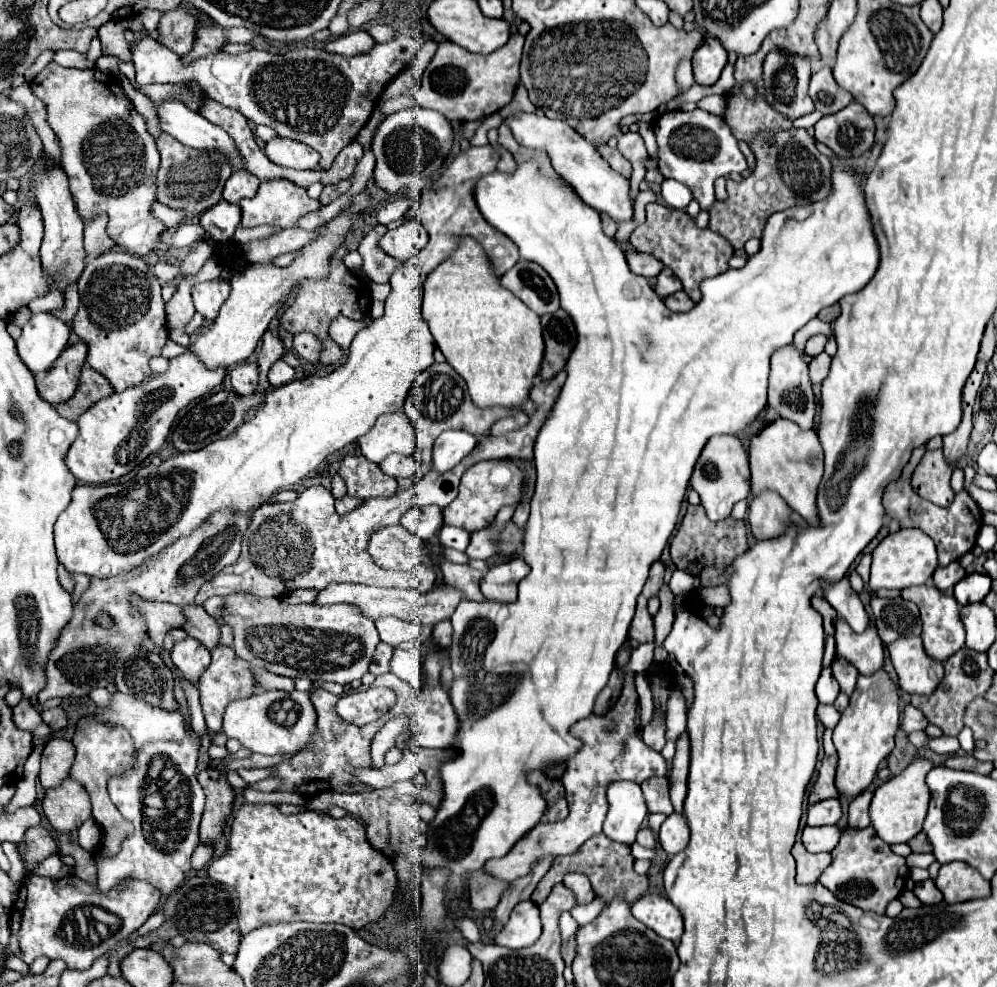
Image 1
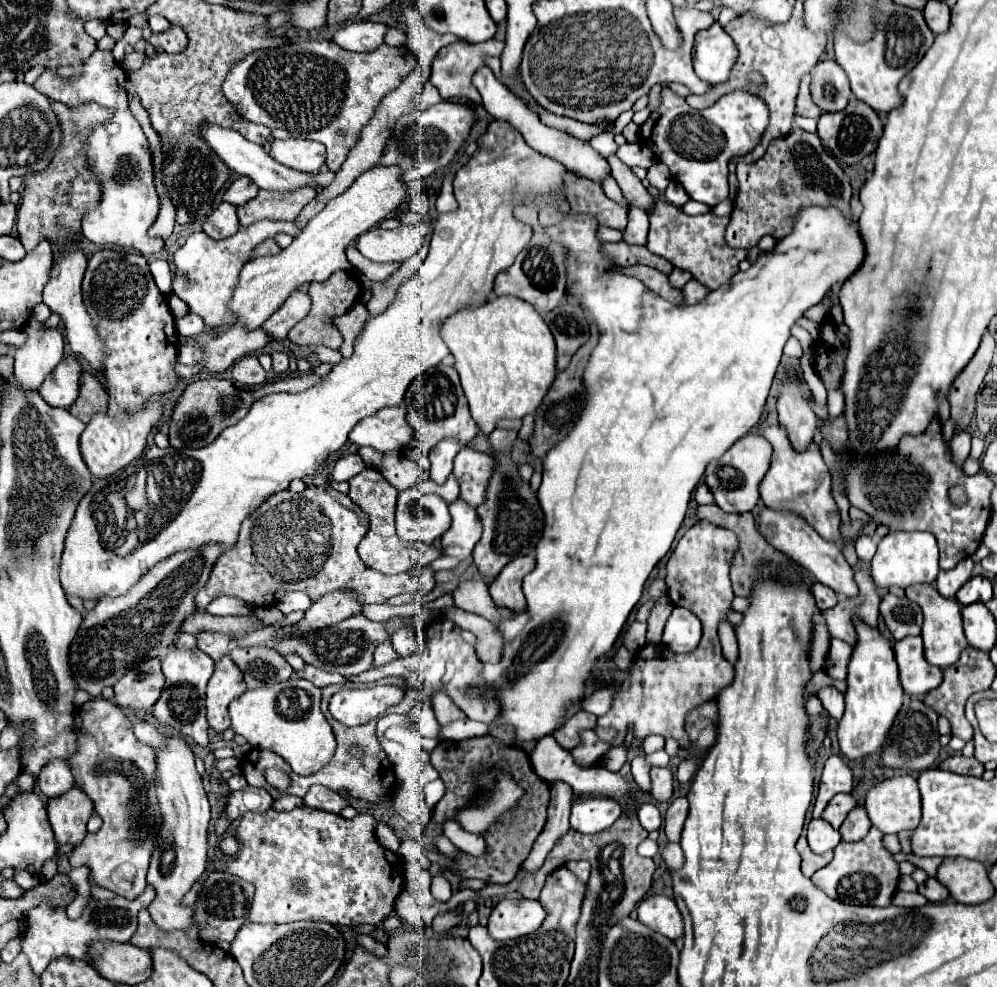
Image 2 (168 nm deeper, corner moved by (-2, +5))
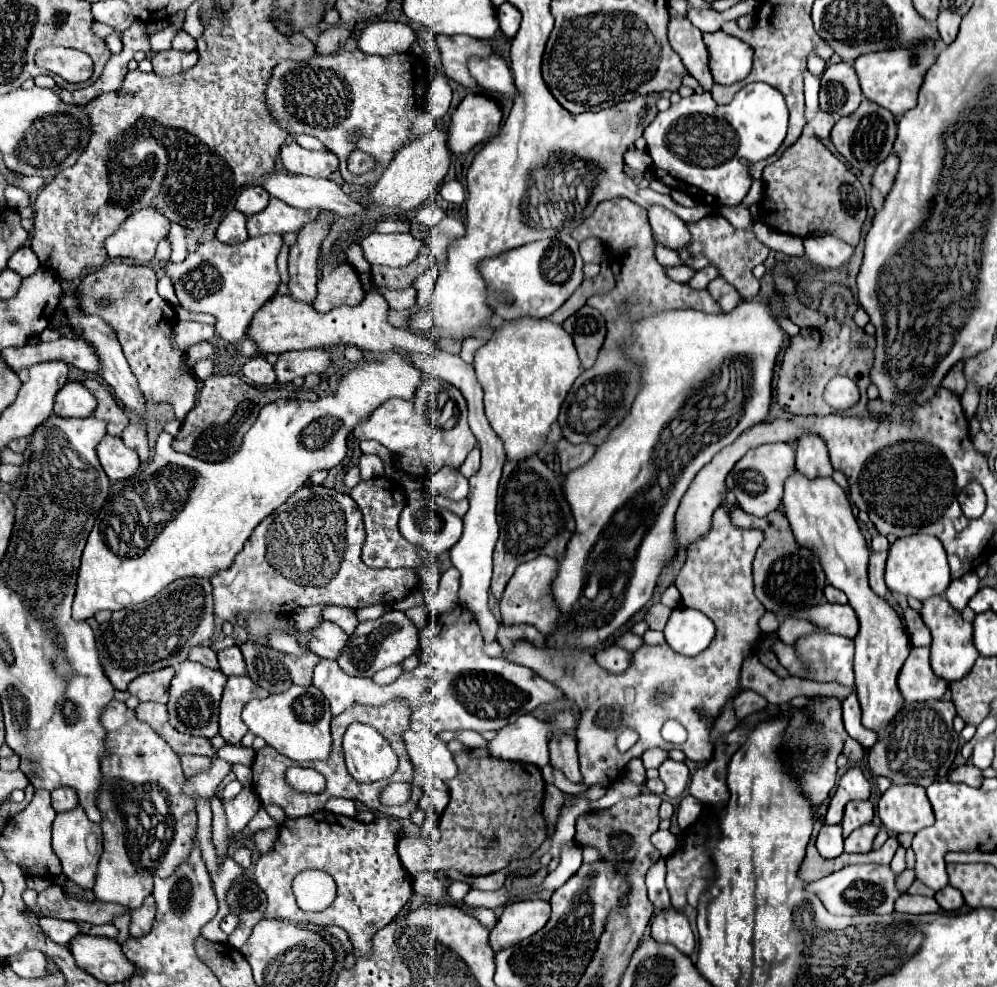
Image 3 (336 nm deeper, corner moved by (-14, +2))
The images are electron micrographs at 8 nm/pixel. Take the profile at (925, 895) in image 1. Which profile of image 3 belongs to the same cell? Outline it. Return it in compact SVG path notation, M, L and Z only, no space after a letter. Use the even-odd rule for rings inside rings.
M946 886L946 888L938 890L934 898L942 906L942 910L946 910L946 912L954 912L954 910L958 910L964 904L962 892L956 890L956 888L952 888L952 886Z

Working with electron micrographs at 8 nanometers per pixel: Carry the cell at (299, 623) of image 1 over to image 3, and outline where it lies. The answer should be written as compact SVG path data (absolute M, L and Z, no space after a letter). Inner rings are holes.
M390 610L384 616L376 620L366 620L360 622L354 630L354 634L348 638L344 650L338 656L338 666L348 674L348 676L366 676L372 678L378 670L400 664L408 656L412 656L420 646L420 630L416 630L414 622L398 610ZM364 646L364 652L362 652Z

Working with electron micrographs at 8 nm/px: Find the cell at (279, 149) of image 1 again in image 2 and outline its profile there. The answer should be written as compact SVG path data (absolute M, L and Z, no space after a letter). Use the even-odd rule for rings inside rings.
M310 139L274 141L270 155L286 167L306 173L318 173L326 161L324 145Z

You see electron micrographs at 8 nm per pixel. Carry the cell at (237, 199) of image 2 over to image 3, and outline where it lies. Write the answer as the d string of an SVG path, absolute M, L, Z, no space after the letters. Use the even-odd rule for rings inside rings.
M246 186L236 200L236 210L240 210L246 216L252 216L252 214L260 212L262 208L266 208L268 200L270 200L270 196L268 196L268 192L264 192L262 186Z

